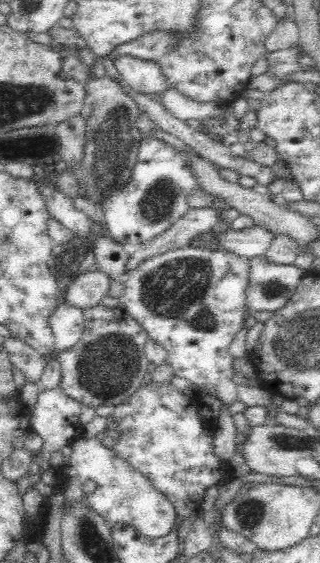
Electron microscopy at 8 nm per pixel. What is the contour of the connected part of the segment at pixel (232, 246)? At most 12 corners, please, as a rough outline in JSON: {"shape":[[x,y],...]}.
{"shape":[[252,226],[219,233],[220,248],[260,257],[279,233]]}

